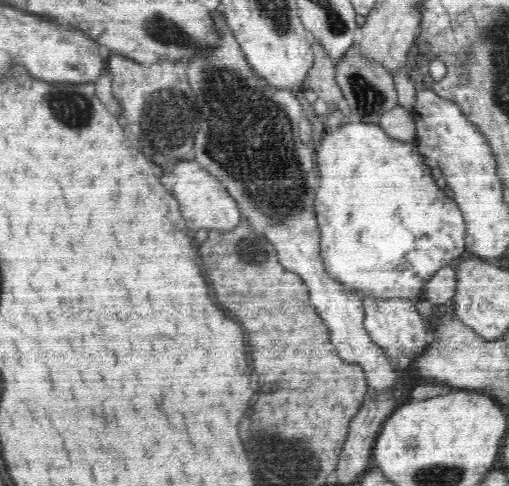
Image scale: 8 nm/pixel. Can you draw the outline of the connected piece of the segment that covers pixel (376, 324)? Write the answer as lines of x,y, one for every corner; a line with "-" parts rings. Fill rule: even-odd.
365,300
363,308
366,316
363,321
364,327
367,329
371,340
379,345
384,356
390,358
391,362
399,362
399,358
403,360
415,359
427,349
427,328
423,325
421,315
415,309
417,300

